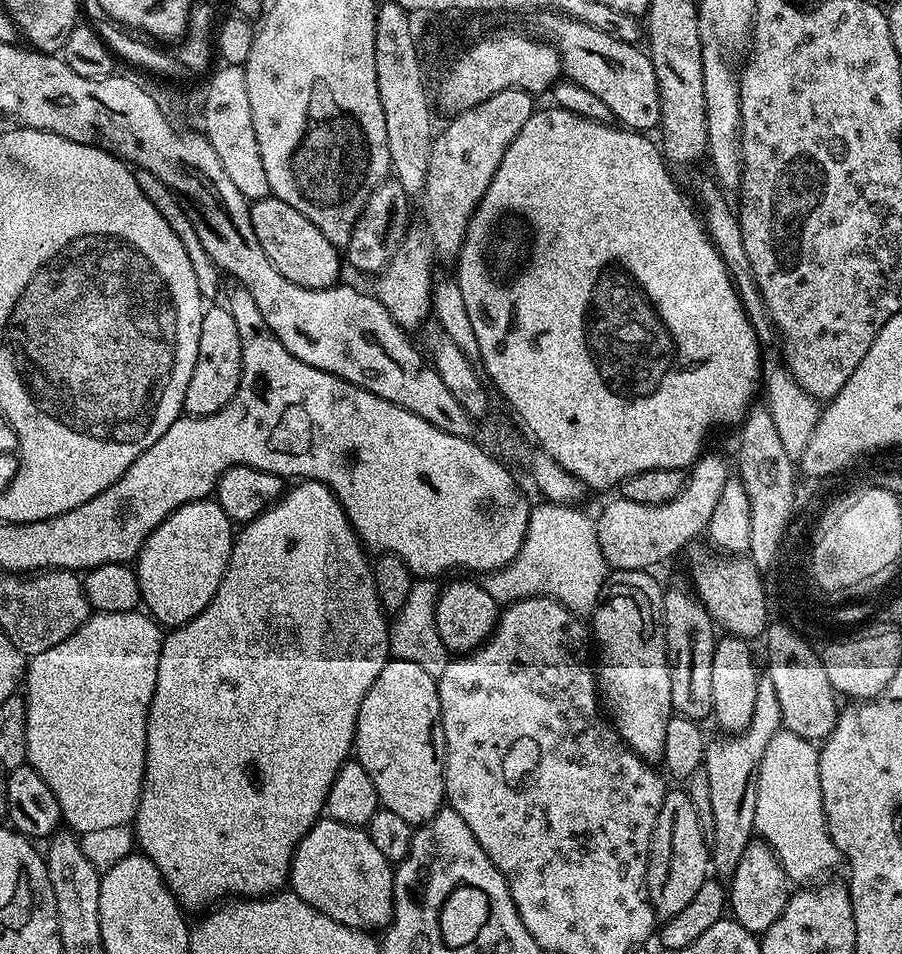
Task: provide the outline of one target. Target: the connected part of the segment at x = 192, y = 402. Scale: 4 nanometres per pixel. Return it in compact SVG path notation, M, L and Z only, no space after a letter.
M205 307L202 318L202 334L198 334L198 358L194 362L194 374L190 374L190 386L186 386L184 412L190 416L209 416L234 398L242 374L242 342L238 334L238 322L234 322L227 307Z

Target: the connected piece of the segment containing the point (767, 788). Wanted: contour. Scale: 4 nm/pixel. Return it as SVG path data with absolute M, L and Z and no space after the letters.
M781 730L770 738L766 754L762 754L758 774L754 806L755 835L771 846L789 881L796 883L797 880L800 886L819 881L823 872L830 871L842 860L840 851L828 833L828 824L824 821L819 765L820 754L813 741Z

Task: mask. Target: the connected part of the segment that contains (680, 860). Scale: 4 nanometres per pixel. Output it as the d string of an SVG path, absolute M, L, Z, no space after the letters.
M665 791L656 829L652 832L652 846L656 850L668 848L668 869L664 872L664 881L650 892L657 917L667 918L684 909L694 899L694 894L698 894L702 882L710 876L710 842L702 838L698 810L694 810L694 802L690 802L687 791Z

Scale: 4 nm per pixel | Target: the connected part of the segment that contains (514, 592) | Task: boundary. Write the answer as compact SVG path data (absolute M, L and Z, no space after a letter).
M537 503L530 514L530 522L526 530L526 538L522 542L522 550L504 568L487 573L482 583L485 590L501 606L513 604L526 596L548 596L565 604L569 610L577 614L591 614L596 611L597 604L601 603L605 583L610 575L608 564L604 561L602 550L598 546L596 521L590 515L579 512L579 507L571 504Z

